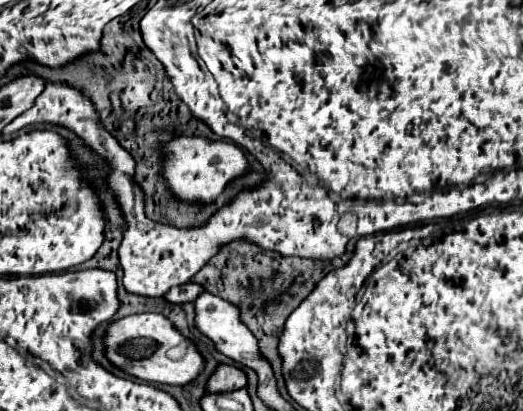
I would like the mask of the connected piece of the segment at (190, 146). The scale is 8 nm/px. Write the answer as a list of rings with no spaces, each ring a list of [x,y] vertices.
[[[177,137],[165,145],[163,155],[167,159],[165,177],[171,187],[171,193],[177,199],[185,201],[211,203],[231,179],[247,171],[247,159],[243,151],[237,145],[223,141],[209,141],[201,137]]]

